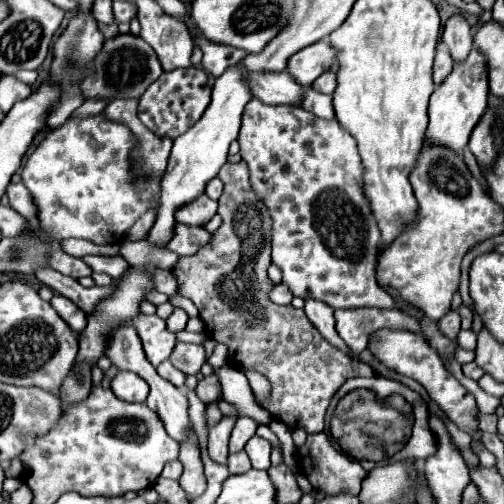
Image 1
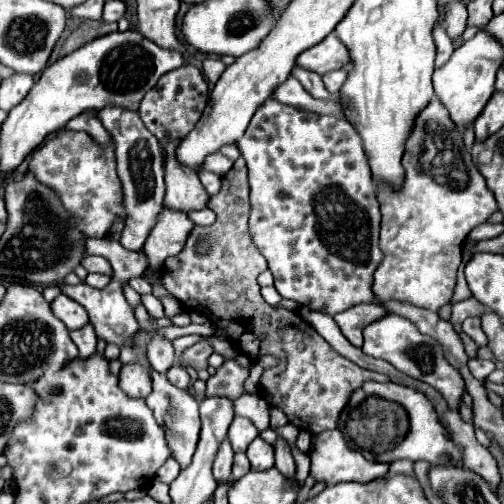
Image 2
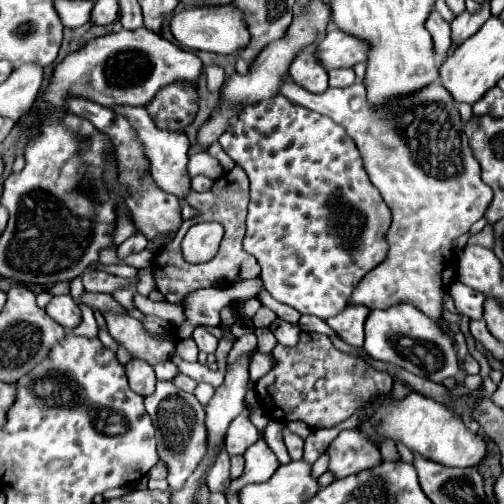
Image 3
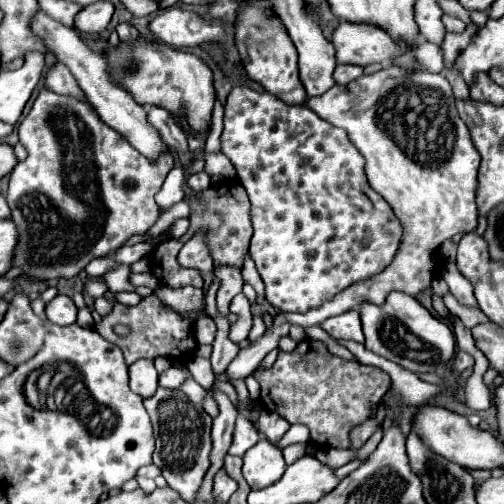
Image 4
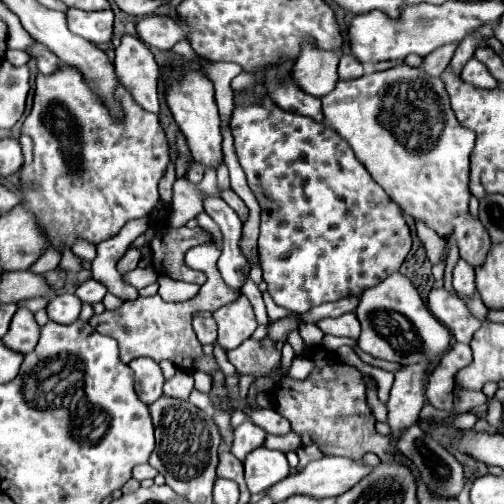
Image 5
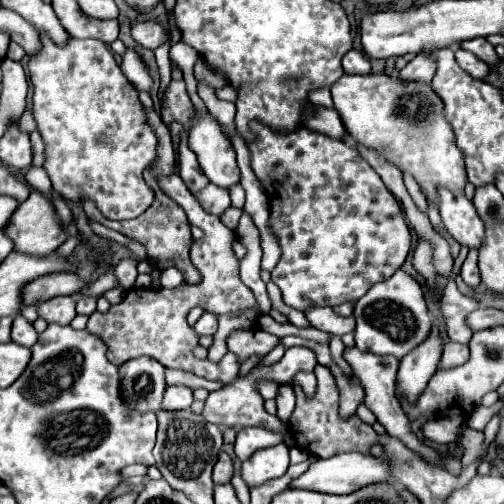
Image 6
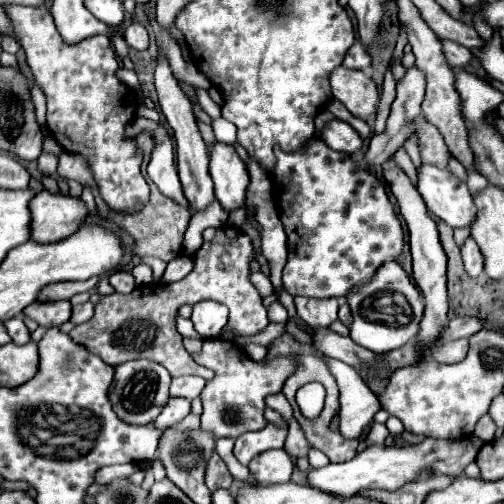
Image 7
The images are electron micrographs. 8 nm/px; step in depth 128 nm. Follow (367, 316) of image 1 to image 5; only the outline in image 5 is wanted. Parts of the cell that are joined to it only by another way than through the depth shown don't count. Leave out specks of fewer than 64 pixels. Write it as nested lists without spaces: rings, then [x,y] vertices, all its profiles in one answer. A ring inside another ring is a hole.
[[[354,312],[338,316],[338,318],[324,318],[324,320],[320,320],[318,328],[324,334],[332,334],[332,336],[348,336],[354,340],[360,336],[360,322]]]

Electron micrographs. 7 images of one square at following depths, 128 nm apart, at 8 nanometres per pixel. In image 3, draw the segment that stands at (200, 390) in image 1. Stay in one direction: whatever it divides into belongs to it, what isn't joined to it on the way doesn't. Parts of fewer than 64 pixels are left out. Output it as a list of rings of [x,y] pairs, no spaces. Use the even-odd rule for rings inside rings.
[[[254,332],[250,334],[244,334],[240,338],[236,338],[230,354],[228,354],[228,364],[234,364],[242,354],[248,354],[248,352],[254,352],[256,350],[256,336]]]

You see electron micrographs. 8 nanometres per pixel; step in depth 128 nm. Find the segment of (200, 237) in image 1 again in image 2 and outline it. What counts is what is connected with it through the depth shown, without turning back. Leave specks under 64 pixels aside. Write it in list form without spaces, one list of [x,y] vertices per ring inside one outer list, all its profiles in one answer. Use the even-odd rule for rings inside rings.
[[[164,208],[160,220],[152,228],[144,252],[148,256],[150,268],[158,270],[168,256],[178,256],[194,228],[194,222],[184,212],[172,212]]]

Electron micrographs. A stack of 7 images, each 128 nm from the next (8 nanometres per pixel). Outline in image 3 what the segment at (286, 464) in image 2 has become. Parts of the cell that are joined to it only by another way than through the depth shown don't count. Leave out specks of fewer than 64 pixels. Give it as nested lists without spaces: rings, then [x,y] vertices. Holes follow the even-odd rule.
[[[272,420],[272,422],[268,424],[268,428],[264,430],[262,438],[264,438],[266,444],[272,448],[272,452],[276,454],[276,458],[278,458],[280,464],[290,464],[290,462],[292,462],[286,446],[284,446],[284,440],[282,440],[282,424],[280,424],[280,422]]]

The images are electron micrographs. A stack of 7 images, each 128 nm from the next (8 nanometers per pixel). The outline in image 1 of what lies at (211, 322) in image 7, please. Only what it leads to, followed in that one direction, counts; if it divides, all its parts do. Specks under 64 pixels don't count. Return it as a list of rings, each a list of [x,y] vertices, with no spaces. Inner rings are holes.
[[[178,342],[170,354],[170,362],[184,374],[198,374],[204,364],[204,346]]]

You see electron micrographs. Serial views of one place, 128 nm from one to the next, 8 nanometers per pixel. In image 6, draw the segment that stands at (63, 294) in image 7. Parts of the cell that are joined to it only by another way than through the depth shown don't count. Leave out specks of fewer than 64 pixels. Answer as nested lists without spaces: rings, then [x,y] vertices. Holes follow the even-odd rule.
[[[52,272],[46,276],[40,276],[36,280],[30,280],[22,288],[22,304],[40,304],[50,298],[62,296],[62,294],[76,294],[84,288],[84,282],[72,272]]]

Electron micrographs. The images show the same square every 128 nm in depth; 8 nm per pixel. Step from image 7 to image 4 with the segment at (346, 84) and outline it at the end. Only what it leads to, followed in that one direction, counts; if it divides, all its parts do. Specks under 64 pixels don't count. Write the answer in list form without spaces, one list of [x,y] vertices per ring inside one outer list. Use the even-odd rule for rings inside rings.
[[[390,66],[370,76],[364,74],[346,86],[336,84],[322,96],[306,98],[304,106],[332,126],[344,128],[352,144],[366,158],[370,186],[392,206],[402,224],[400,248],[392,264],[380,274],[348,286],[336,298],[328,300],[328,304],[308,310],[306,314],[278,314],[272,328],[266,330],[260,340],[240,348],[226,370],[230,382],[248,378],[262,358],[278,348],[278,340],[288,334],[290,324],[308,328],[322,324],[330,316],[356,310],[362,302],[384,304],[394,290],[416,298],[422,290],[430,288],[434,272],[442,264],[438,256],[440,244],[460,232],[472,232],[478,224],[476,192],[480,154],[470,140],[466,124],[458,116],[452,86],[444,74],[426,70],[406,74],[400,66]],[[352,98],[360,98],[360,104],[352,104]]]

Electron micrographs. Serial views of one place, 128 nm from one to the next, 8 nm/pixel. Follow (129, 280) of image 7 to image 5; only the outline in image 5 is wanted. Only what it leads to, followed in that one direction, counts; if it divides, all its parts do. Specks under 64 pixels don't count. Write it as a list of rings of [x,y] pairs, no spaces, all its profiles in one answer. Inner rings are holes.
[[[130,248],[130,250],[124,254],[124,258],[118,262],[118,270],[120,270],[120,272],[134,270],[140,258],[142,258],[142,252],[140,252],[140,250],[136,250],[136,248]]]

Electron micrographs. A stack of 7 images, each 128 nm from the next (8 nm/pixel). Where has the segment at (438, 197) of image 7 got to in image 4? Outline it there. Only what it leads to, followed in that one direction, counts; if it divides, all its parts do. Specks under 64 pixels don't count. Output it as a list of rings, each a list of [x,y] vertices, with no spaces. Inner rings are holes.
[[[466,234],[460,244],[458,244],[458,254],[456,254],[456,266],[462,272],[464,278],[470,282],[478,282],[486,274],[486,264],[490,262],[488,256],[488,244],[484,238],[472,234]]]

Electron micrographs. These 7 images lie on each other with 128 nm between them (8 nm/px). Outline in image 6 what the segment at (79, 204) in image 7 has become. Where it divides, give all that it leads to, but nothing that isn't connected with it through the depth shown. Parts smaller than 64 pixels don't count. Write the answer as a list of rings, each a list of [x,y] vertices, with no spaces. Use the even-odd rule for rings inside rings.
[[[32,190],[28,200],[24,200],[12,214],[8,226],[6,226],[6,236],[14,242],[14,250],[20,254],[28,254],[28,256],[38,256],[44,258],[50,252],[54,252],[64,240],[66,240],[66,232],[62,230],[62,222],[52,206],[52,202],[42,196],[40,192]]]

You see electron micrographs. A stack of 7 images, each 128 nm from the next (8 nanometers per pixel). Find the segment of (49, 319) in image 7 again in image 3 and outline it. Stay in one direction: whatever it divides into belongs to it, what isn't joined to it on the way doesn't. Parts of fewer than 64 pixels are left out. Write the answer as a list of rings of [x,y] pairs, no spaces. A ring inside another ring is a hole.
[[[54,296],[46,306],[46,312],[52,320],[60,322],[66,330],[74,330],[82,322],[82,314],[72,296]]]

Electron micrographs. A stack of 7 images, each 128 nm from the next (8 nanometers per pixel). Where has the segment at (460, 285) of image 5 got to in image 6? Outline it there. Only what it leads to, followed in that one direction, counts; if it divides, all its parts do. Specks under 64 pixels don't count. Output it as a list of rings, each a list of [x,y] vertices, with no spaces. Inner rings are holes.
[[[470,250],[470,252],[468,252],[468,258],[464,260],[462,270],[460,270],[462,280],[464,280],[470,288],[476,288],[476,286],[480,284],[480,274],[478,274],[478,266],[476,266],[476,256],[478,256],[478,250]]]

